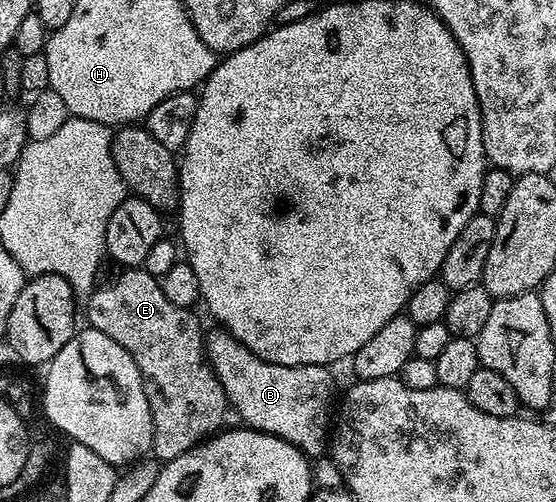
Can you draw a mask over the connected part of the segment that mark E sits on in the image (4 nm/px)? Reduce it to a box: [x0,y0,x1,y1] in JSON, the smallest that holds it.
[86,268,229,463]

